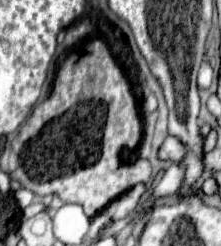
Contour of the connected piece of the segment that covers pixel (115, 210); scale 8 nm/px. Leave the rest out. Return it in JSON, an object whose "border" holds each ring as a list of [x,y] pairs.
{"border":[[[145,184],[133,186],[127,194],[123,194],[121,198],[117,198],[115,202],[109,204],[109,208],[107,208],[109,216],[111,216],[113,220],[119,220],[119,218],[125,218],[127,214],[131,214],[131,212],[137,208],[137,204],[139,204],[141,196],[145,194],[145,190],[147,190]]]}

